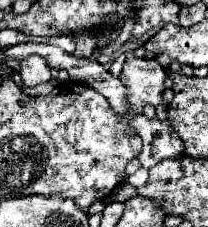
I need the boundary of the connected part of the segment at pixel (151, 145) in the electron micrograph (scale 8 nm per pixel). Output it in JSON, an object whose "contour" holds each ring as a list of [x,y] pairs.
{"contour":[[[135,114],[135,118],[129,120],[127,130],[135,132],[143,140],[143,150],[139,154],[143,168],[153,168],[163,158],[179,160],[181,156],[185,156],[185,144],[167,120]]]}

